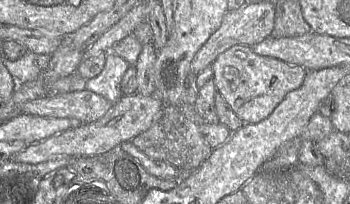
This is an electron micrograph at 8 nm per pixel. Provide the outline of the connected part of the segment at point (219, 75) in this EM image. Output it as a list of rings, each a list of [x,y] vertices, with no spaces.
[[[236,44],[219,54],[211,64],[216,90],[224,97],[243,123],[266,118],[292,90],[304,82],[307,70],[280,59],[255,53],[251,46]]]

